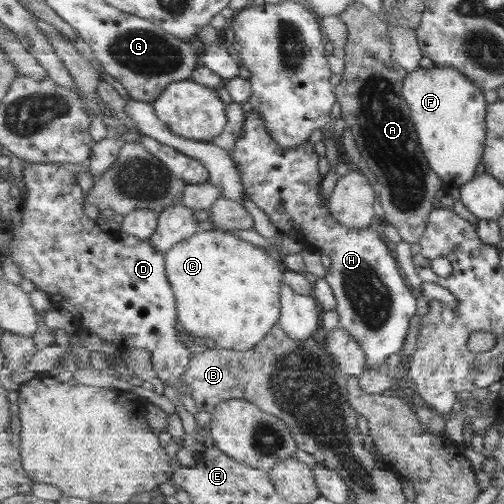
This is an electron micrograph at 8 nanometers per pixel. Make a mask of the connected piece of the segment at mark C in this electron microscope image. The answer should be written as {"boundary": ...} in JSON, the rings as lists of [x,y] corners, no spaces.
{"boundary":[[[214,229],[199,230],[191,238],[175,244],[165,258],[169,281],[177,299],[179,322],[186,334],[194,334],[208,342],[211,338],[211,343],[221,349],[248,351],[255,348],[280,322],[281,290],[285,284],[286,268],[275,253],[241,240],[229,232]]]}

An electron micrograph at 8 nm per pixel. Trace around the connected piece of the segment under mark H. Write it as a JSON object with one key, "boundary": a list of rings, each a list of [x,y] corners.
{"boundary":[[[251,109],[244,113],[244,124],[239,136],[232,137],[235,147],[230,156],[235,162],[237,170],[242,176],[246,192],[252,202],[261,210],[280,233],[294,238],[297,242],[314,249],[320,255],[330,258],[331,266],[325,275],[326,282],[332,286],[338,300],[336,311],[340,314],[340,325],[361,345],[366,355],[366,364],[369,370],[380,370],[386,361],[404,347],[409,334],[411,318],[417,314],[418,298],[414,290],[407,286],[397,258],[391,256],[385,238],[376,232],[373,225],[365,229],[353,229],[344,226],[333,216],[329,209],[329,200],[323,193],[323,174],[319,170],[319,154],[311,142],[305,142],[298,148],[282,148],[268,131],[268,122],[259,112]]]}

